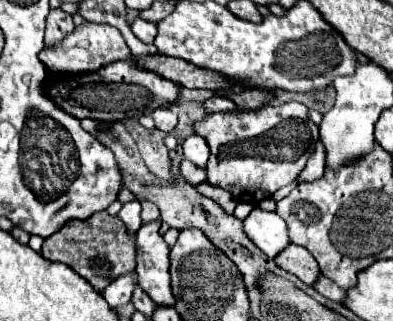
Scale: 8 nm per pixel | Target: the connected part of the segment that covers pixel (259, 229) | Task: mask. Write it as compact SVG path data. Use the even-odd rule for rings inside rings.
M255 208L245 220L245 234L255 242L257 248L261 248L269 258L275 258L279 252L283 252L291 240L287 234L285 220L275 212L265 212Z

